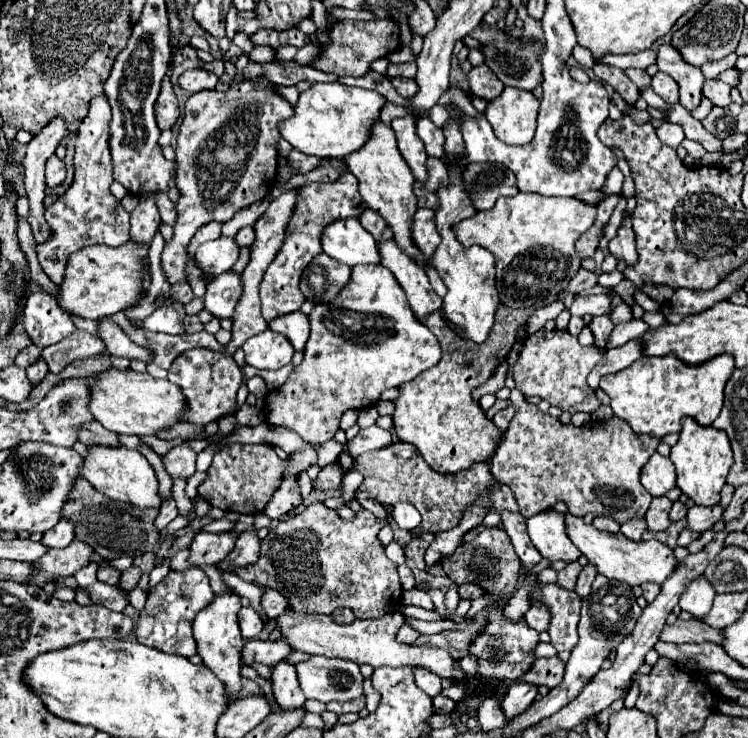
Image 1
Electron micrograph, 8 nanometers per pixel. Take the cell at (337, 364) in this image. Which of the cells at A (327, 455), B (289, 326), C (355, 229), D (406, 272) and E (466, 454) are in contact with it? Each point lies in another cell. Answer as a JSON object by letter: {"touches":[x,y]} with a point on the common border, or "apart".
{"A":{"touches":[322,442]},"B":{"touches":[309,334]},"C":{"touches":[366,264]},"D":{"touches":[403,291]},"E":{"touches":[439,358]}}

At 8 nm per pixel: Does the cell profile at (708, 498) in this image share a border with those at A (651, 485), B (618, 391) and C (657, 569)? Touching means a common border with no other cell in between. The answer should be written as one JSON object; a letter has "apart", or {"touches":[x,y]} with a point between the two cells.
{"A":{"touches":[675,470]},"B":{"touches":[695,421]},"C":"apart"}

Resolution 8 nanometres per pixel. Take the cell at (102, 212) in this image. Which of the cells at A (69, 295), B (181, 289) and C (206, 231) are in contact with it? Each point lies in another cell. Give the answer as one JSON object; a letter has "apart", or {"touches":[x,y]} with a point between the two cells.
{"A":{"touches":[87,246]},"B":"apart","C":"apart"}

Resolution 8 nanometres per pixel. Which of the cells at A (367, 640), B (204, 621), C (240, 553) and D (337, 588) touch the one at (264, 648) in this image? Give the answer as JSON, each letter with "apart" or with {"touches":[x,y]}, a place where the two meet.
{"A":{"touches":[288,642]},"B":{"touches":[240,651]},"C":"apart","D":"apart"}

